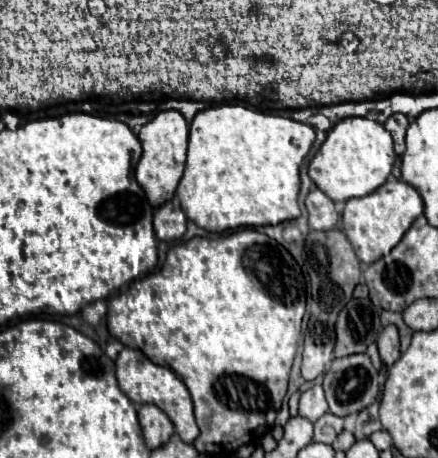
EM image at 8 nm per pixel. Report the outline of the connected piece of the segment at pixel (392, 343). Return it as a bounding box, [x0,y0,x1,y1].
[377,325,399,367]

